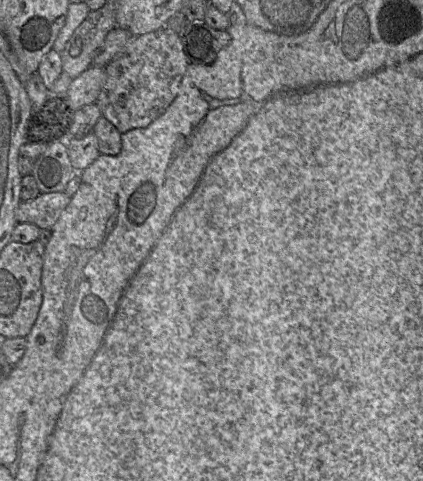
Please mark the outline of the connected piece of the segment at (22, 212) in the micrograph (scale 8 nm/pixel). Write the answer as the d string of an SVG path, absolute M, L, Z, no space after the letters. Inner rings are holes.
M64 191L39 193L34 199L20 201L16 209L16 220L51 230L70 199Z

